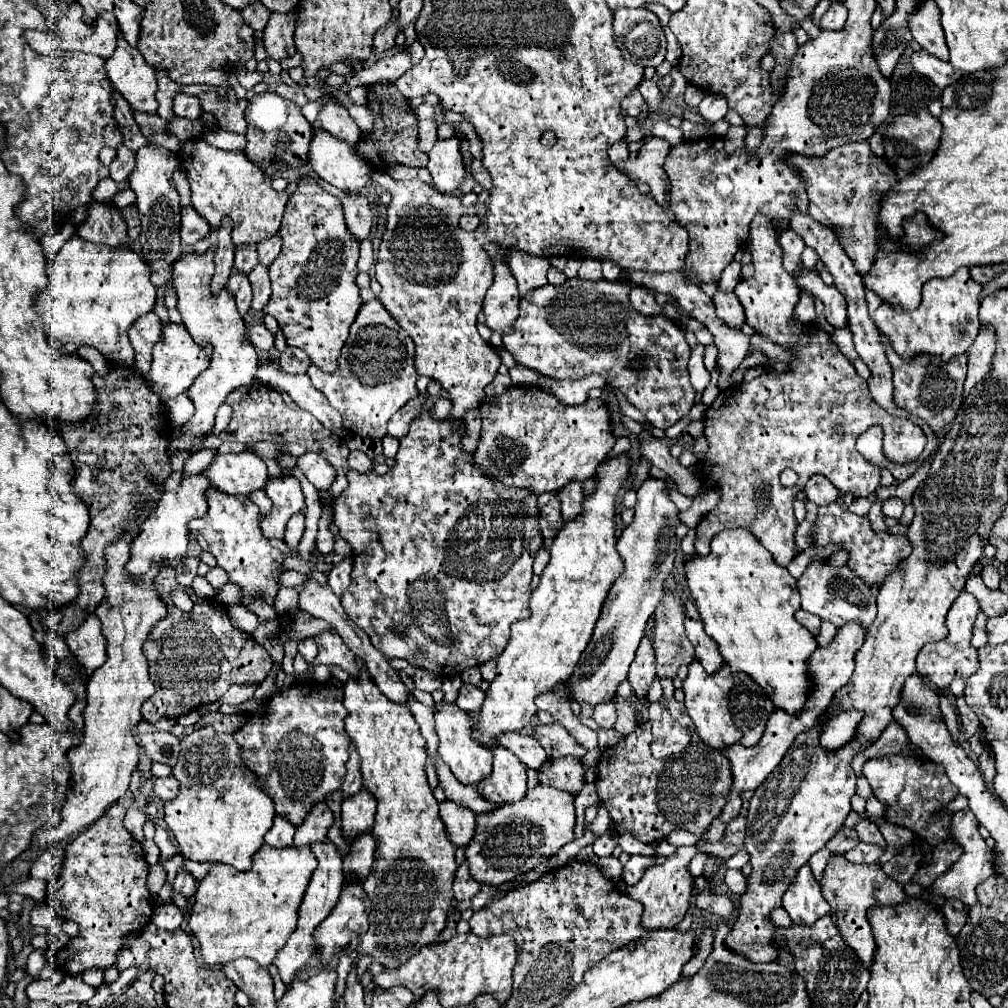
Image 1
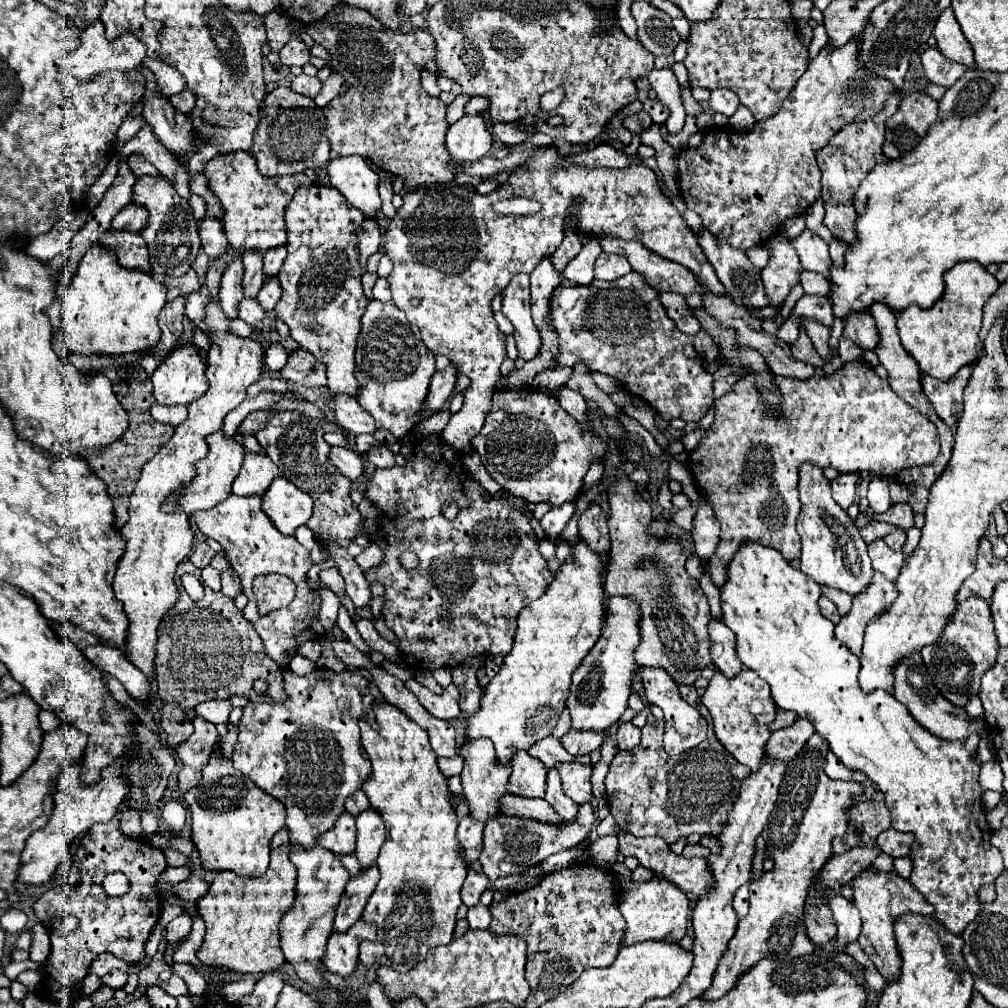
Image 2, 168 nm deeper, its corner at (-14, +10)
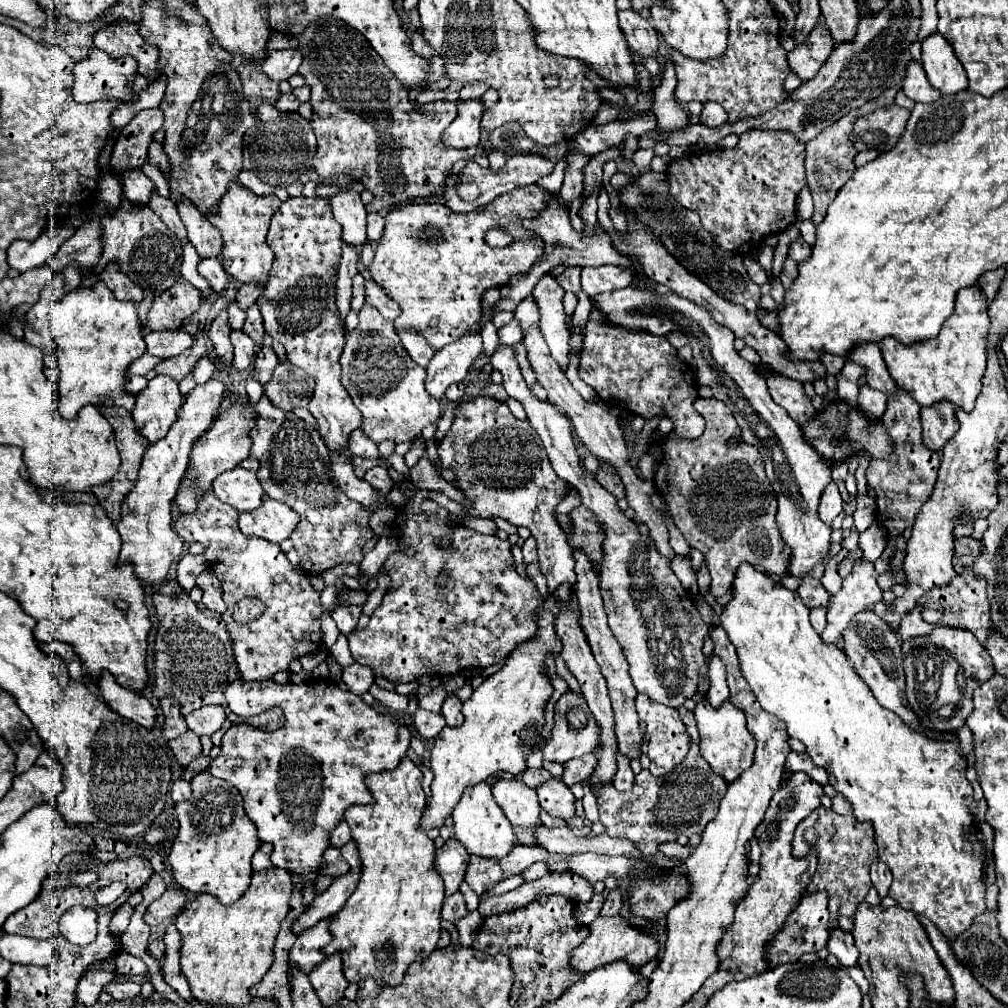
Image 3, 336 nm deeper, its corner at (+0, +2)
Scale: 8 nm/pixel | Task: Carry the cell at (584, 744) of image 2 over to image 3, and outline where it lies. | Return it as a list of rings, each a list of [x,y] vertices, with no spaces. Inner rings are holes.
[[[593,752],[585,754],[581,758],[569,760],[569,764],[565,764],[565,774],[563,774],[565,786],[573,788],[575,784],[587,780],[593,774],[595,766],[597,766],[597,756],[593,756]]]

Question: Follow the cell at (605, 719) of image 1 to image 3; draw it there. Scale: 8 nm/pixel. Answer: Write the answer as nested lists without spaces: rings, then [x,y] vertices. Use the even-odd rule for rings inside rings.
[[[617,756],[617,774],[615,774],[615,780],[613,780],[613,786],[617,788],[617,790],[631,790],[631,786],[633,786],[633,770],[631,770],[631,766],[629,766],[629,760],[625,758],[625,756]]]

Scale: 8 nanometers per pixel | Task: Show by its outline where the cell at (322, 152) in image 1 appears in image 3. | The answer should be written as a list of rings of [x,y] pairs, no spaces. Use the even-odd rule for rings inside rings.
[[[345,190],[331,200],[333,216],[343,226],[341,240],[349,246],[365,246],[367,244],[367,212],[357,192]]]

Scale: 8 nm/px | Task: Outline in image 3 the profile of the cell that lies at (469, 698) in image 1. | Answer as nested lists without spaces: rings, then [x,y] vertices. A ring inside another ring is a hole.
[[[449,696],[449,698],[443,702],[441,714],[445,716],[447,726],[459,726],[461,720],[463,720],[463,716],[461,716],[461,700],[459,700],[457,696]]]

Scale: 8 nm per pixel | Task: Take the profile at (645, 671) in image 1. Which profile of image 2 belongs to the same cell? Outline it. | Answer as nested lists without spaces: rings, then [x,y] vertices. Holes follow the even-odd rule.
[[[649,666],[641,668],[641,680],[643,680],[643,688],[649,704],[655,704],[665,712],[665,740],[663,740],[665,752],[669,756],[675,756],[701,744],[707,734],[707,720],[679,696],[677,684],[671,676],[667,676],[667,670],[663,672],[663,668],[649,668]]]

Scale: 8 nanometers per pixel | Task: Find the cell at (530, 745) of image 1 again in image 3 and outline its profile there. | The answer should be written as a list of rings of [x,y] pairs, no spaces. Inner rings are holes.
[[[527,768],[527,770],[523,772],[523,776],[521,776],[521,780],[525,780],[525,784],[527,784],[529,788],[539,788],[539,786],[545,784],[549,778],[551,778],[551,776],[549,776],[549,772],[547,772],[545,768],[539,768],[539,770]]]

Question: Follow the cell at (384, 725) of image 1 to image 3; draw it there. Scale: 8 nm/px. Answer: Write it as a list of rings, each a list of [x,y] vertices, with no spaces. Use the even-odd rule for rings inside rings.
[[[405,758],[395,770],[367,776],[375,804],[345,812],[351,840],[359,850],[361,878],[341,912],[329,922],[333,938],[321,952],[341,954],[347,982],[371,976],[397,986],[415,958],[427,958],[437,948],[445,888],[435,870],[435,844],[417,828],[427,804],[421,780],[423,772]]]

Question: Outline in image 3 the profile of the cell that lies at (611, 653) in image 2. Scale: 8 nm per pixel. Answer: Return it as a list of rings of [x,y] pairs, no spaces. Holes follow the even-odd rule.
[[[569,690],[555,704],[555,722],[547,746],[543,748],[543,760],[565,764],[571,758],[579,758],[587,752],[593,752],[593,748],[597,748],[597,724],[593,724],[593,716],[583,696]]]

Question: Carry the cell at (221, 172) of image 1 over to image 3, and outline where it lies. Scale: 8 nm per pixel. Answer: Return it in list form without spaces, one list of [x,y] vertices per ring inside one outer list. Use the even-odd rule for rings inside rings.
[[[233,182],[233,188],[225,194],[225,200],[221,200],[221,208],[217,214],[209,216],[213,226],[223,236],[223,268],[239,282],[243,284],[257,284],[265,286],[269,280],[271,264],[273,264],[273,250],[267,246],[265,236],[271,222],[271,216],[279,210],[281,200],[275,194],[269,196],[257,196],[249,192],[247,188],[241,188],[237,182]]]

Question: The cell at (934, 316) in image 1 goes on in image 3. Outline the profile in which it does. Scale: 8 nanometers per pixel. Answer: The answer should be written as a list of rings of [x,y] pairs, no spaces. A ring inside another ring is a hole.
[[[969,286],[957,294],[955,312],[943,324],[937,338],[925,340],[925,344],[913,344],[911,348],[897,344],[897,340],[883,340],[881,354],[895,384],[907,390],[919,406],[927,408],[941,400],[947,400],[955,408],[971,412],[977,392],[981,390],[981,376],[987,362],[987,330],[989,316],[985,298],[981,296],[981,290],[977,286]]]

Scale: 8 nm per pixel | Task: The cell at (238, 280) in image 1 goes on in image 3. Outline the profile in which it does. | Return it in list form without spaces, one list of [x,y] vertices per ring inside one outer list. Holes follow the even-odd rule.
[[[235,330],[235,332],[231,332],[231,342],[233,342],[233,350],[235,350],[235,358],[233,358],[235,370],[239,370],[239,372],[249,370],[255,360],[253,340],[249,340],[249,336],[245,336],[241,330]]]

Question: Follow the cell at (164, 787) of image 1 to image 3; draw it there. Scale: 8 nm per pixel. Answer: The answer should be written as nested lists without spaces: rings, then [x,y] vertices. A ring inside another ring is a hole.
[[[185,780],[173,782],[173,786],[171,786],[171,798],[173,798],[175,804],[189,800],[191,798],[191,784],[185,782]]]

